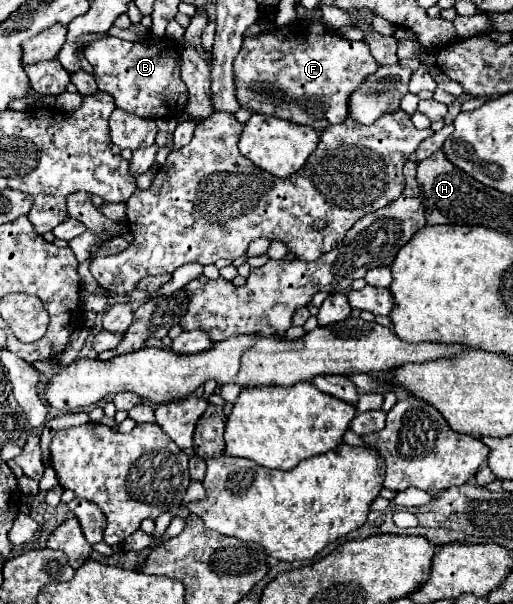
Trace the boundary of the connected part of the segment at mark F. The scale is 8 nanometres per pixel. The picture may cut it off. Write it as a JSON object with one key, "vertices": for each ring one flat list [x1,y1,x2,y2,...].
{"vertices":[[294,20,276,32,264,32,252,38,244,38,242,50,234,60,234,86,236,100,240,108,252,114,276,116,294,124,310,126,314,130,324,130,332,124,342,124,348,118,350,94,360,88,360,84,378,70,374,56,366,42,344,40,338,32,328,28,322,20]]}

